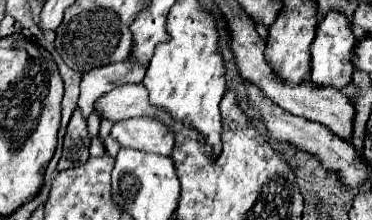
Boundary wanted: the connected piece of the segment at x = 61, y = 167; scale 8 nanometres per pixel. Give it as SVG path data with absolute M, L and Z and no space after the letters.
M75 109L67 133L65 133L65 143L63 143L63 155L59 159L57 171L65 171L77 165L83 165L89 159L89 135L85 127L85 119L81 117L81 111Z

